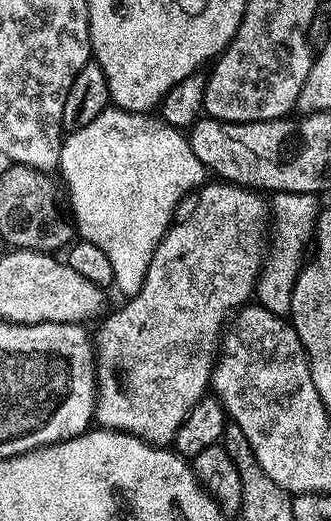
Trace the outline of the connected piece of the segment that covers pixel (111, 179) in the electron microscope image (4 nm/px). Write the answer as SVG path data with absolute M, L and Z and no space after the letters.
M108 107L96 115L88 127L80 127L75 133L65 134L58 169L70 192L68 205L72 210L77 236L88 243L96 243L96 247L108 255L114 272L113 288L119 289L126 299L135 297L140 287L144 287L148 263L152 263L156 247L170 230L182 196L201 189L208 177L208 170L202 166L200 159L196 159L196 151L192 151L183 130L172 127L161 116L130 113L117 107Z

